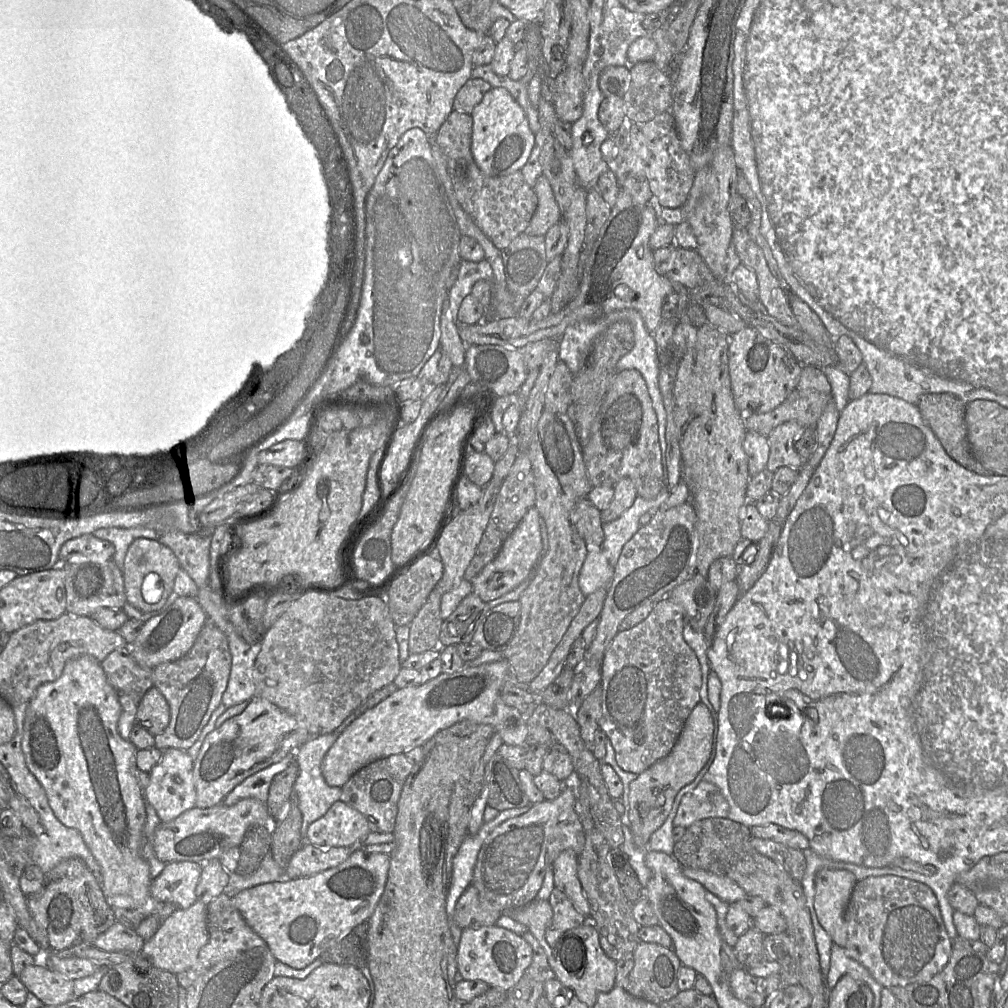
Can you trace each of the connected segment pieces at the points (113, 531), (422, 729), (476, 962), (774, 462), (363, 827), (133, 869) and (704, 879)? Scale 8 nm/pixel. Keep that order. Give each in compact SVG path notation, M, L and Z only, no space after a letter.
M101 528L92 533L95 537L113 544L115 551L113 560L123 570L124 559L131 545L131 541L137 537L158 540L154 530L137 531L137 528Z
M503 659L477 667L464 667L450 674L441 673L436 678L418 686L398 688L379 704L358 715L337 737L322 761L322 774L330 786L341 787L359 769L368 763L393 754L423 746L440 730L457 722L468 720L476 724L489 724L499 733L504 743L511 746L525 746L528 733L527 719L514 707L508 706L501 698L501 689L506 681L510 665Z
M502 927L463 929L457 951L457 970L464 980L483 981L491 988L511 990L532 962L533 950L524 938Z
M795 421L777 426L768 436L770 446L767 469L776 472L781 467L799 470L805 460L795 449L795 442L803 427Z
M342 800L334 802L327 812L313 821L307 828L305 842L320 847L349 847L359 848L359 844L370 833L366 817Z
M82 655L69 660L60 677L51 682L40 685L33 697L27 703L26 715L23 726L21 747L25 762L29 770L35 775L46 792L46 796L55 816L64 825L74 828L80 832L87 847L99 864L98 875L102 890L112 908L123 907L126 909L147 908L154 906L155 900L151 895L151 884L154 879L149 862L142 855L144 843L144 827L146 824L146 799L144 789L138 780L138 767L136 761L137 747L130 741L123 739L118 732L118 721L122 712L115 689L109 684L100 662L88 655Z
M683 867L682 872L687 878L702 884L706 890L728 904L735 903L747 895L736 882L727 877L689 867Z

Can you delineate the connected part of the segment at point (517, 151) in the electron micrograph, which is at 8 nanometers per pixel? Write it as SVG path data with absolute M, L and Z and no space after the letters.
M492 87L474 107L471 117L471 153L478 168L487 176L505 176L520 171L535 146L535 136L524 110L510 92L505 88Z

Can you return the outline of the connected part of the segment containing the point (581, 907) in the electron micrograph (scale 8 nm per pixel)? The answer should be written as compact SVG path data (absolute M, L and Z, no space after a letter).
M565 850L559 854L553 864L554 884L570 899L575 909L590 918L590 906L578 878L578 855Z

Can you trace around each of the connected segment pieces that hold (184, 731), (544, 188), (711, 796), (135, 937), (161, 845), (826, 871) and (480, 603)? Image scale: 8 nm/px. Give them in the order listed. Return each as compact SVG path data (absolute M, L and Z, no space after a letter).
M208 622L188 653L152 669L153 686L163 694L170 707L170 722L163 733L155 736L155 748L163 751L175 748L188 752L220 705L230 670L231 653L227 637L219 628Z
M540 175L533 187L537 196L537 208L524 233L531 236L544 236L547 231L561 221L560 210L551 185L544 175Z
M701 781L683 796L673 824L687 828L706 818L728 818L728 813L729 804L720 789L712 783Z
M115 922L94 940L93 945L111 952L139 952L144 943L135 929Z
M255 798L242 799L232 806L223 804L210 808L199 808L196 806L170 822L159 824L152 840L153 850L157 859L165 864L189 861L203 865L209 860L219 859L225 851L239 847L251 827L272 826L272 822L273 820L266 803Z
M823 868L815 878L814 909L820 925L833 943L844 948L847 929L844 914L857 879L844 869Z
M475 593L467 595L443 621L439 635L440 647L443 649L449 645L471 643L477 627L489 609L488 603Z

